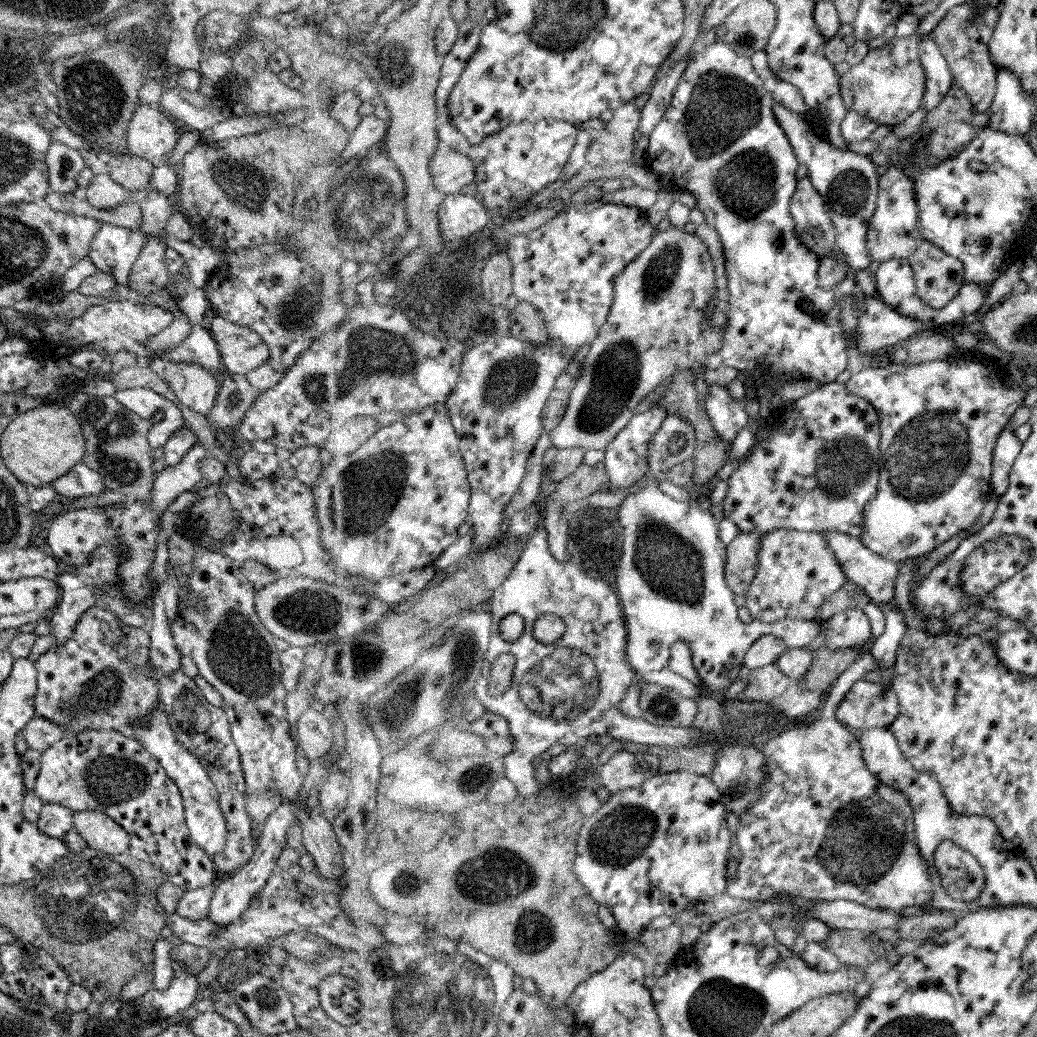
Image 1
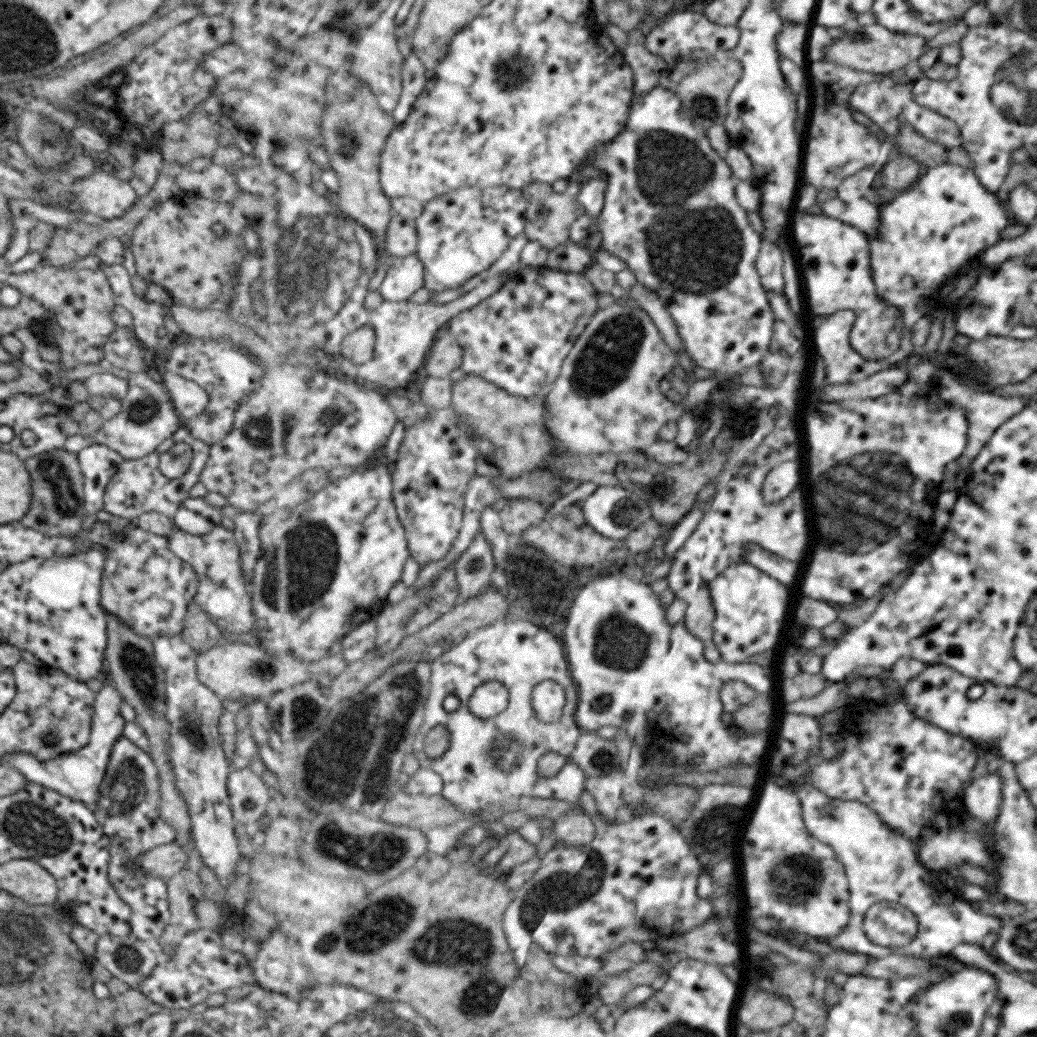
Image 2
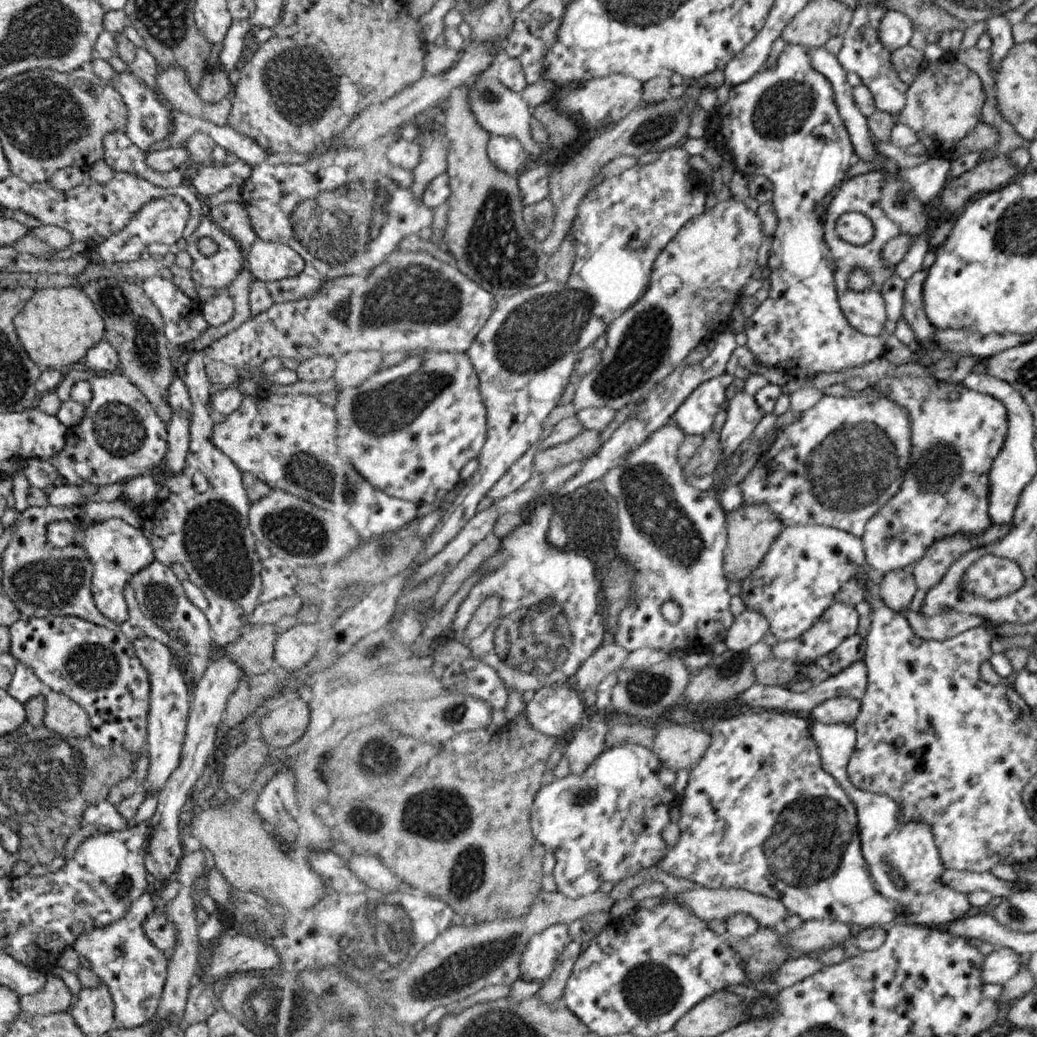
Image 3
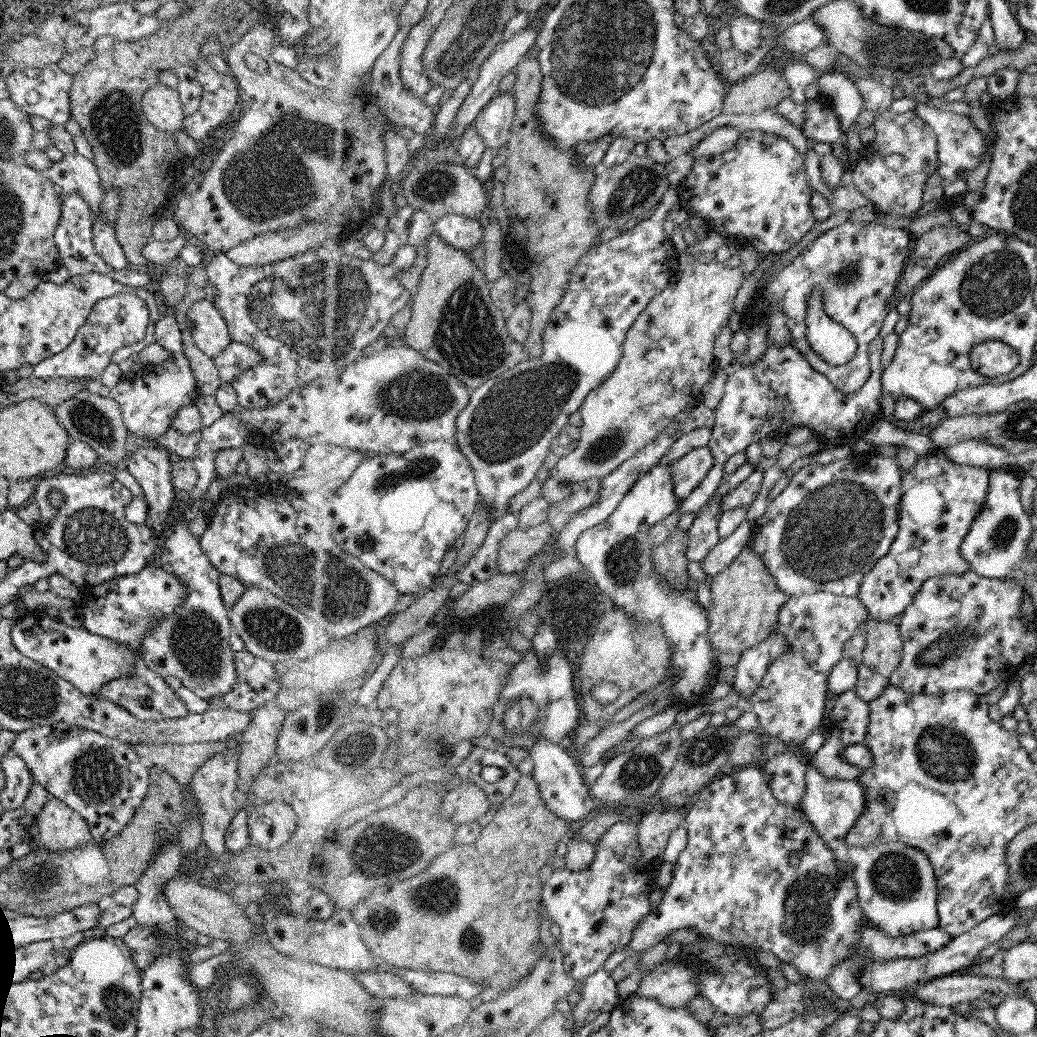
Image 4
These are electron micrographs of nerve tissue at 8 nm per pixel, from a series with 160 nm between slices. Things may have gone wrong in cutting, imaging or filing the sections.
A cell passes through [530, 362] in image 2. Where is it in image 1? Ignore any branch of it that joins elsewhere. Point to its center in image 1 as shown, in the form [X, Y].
[569, 269]

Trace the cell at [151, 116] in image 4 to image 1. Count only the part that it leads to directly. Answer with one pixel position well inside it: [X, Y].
[150, 135]

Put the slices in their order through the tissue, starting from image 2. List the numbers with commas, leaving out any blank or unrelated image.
2, 1, 3, 4

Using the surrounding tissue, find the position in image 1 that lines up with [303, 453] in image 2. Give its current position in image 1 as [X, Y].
[359, 395]

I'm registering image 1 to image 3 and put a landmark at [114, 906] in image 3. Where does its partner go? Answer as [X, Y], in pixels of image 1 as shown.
[186, 1013]

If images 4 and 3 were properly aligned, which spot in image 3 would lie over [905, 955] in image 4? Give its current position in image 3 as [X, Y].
[903, 893]

